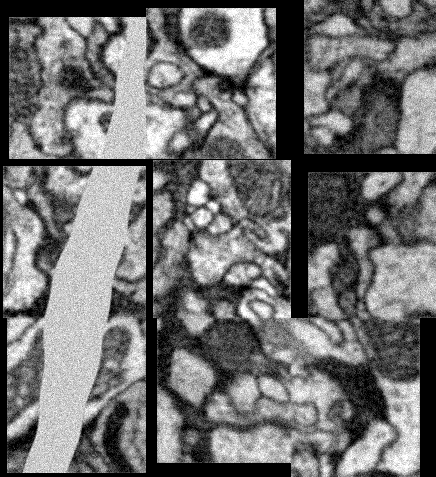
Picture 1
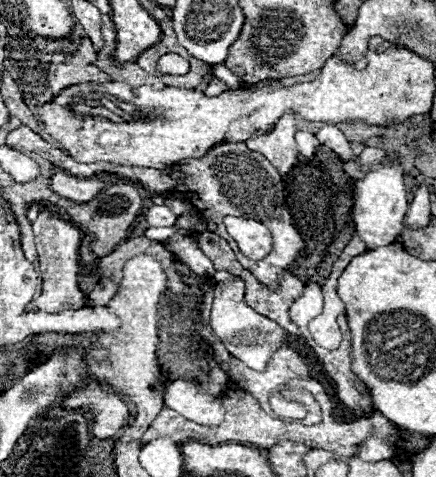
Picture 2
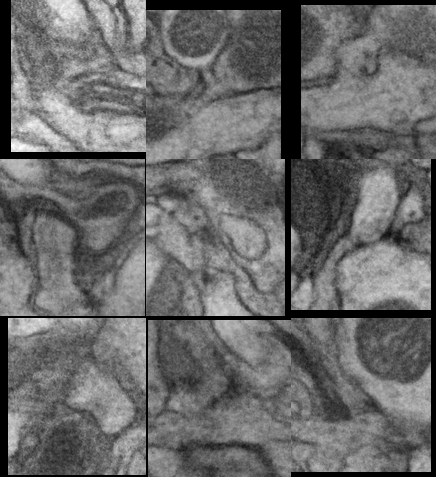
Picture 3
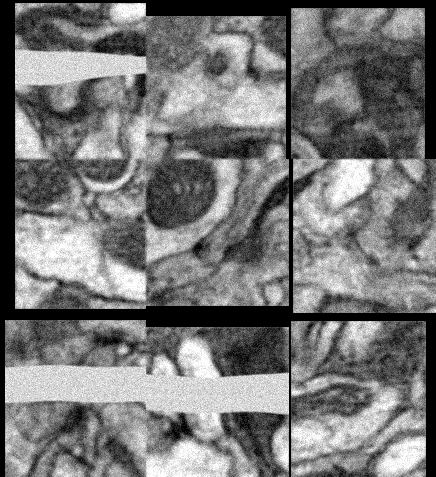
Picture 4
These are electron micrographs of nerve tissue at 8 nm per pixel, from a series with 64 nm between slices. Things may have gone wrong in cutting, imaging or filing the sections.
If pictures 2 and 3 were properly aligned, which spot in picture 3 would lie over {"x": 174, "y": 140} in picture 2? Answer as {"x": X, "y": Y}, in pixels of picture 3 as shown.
{"x": 163, "y": 150}

